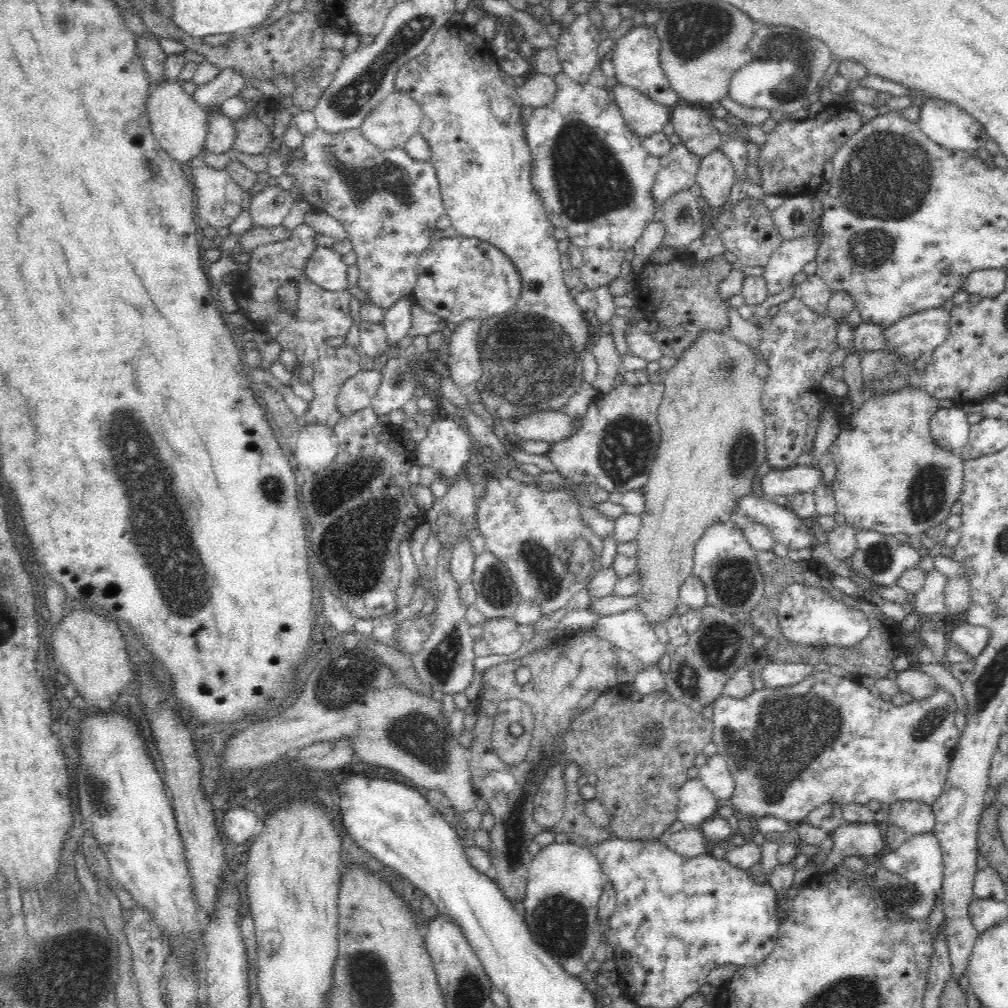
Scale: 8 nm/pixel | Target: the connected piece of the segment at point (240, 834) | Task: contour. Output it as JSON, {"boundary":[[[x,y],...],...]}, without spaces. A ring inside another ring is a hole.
{"boundary":[[[236,805],[234,810],[228,810],[222,819],[224,836],[236,845],[244,845],[252,836],[256,836],[260,829],[259,819],[251,807]]]}

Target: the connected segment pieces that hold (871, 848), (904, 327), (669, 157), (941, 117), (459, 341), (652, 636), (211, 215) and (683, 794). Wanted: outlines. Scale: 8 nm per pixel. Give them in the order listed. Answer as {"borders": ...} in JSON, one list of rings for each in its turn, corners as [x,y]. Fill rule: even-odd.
{"borders":[[[[874,822],[840,824],[838,829],[829,834],[833,846],[826,856],[826,862],[820,866],[820,872],[832,871],[832,867],[842,864],[845,857],[855,856],[870,860],[884,854],[887,850],[883,828],[884,826]]],[[[944,308],[925,309],[908,317],[901,318],[896,324],[884,329],[884,337],[888,343],[888,353],[904,357],[906,363],[914,364],[917,358],[929,359],[938,346],[941,346],[950,331],[950,314]]],[[[680,143],[656,159],[661,167],[650,191],[658,213],[667,198],[696,185],[701,157],[693,155],[684,147],[684,143]]],[[[926,99],[917,124],[930,141],[951,151],[976,152],[988,142],[982,125],[956,104]]],[[[464,320],[448,340],[451,379],[461,389],[474,385],[484,374],[478,346],[481,327],[480,320]]],[[[637,607],[600,617],[593,629],[600,638],[632,653],[645,666],[658,662],[665,652],[665,644],[659,641],[653,626]]],[[[192,169],[195,210],[205,225],[229,227],[242,211],[242,189],[224,170]]],[[[688,778],[679,791],[677,820],[686,828],[694,828],[718,815],[720,805],[700,779]]]]}

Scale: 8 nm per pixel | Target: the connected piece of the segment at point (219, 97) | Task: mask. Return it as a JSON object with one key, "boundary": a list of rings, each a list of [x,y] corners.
{"boundary":[[[226,69],[221,70],[211,81],[196,85],[190,96],[203,108],[216,106],[229,98],[236,97],[247,85],[242,73]]]}

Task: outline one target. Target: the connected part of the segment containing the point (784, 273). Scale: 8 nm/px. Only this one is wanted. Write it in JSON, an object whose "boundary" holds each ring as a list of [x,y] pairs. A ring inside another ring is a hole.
{"boundary":[[[814,219],[803,237],[783,241],[771,254],[762,273],[769,296],[778,295],[788,289],[792,285],[794,276],[815,260],[817,255],[814,243],[816,228],[818,228],[818,220]]]}

